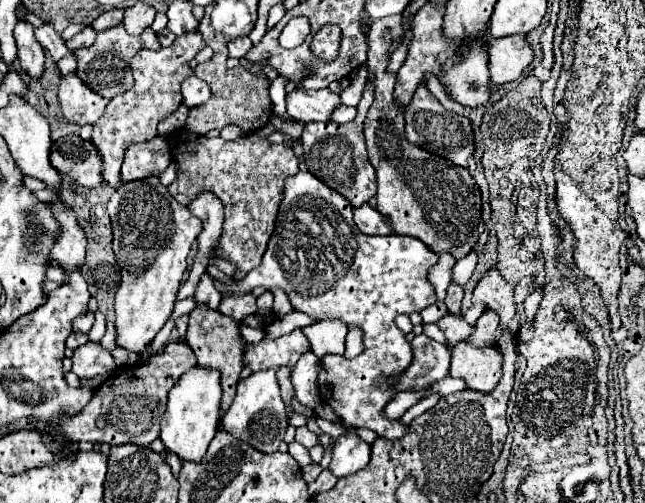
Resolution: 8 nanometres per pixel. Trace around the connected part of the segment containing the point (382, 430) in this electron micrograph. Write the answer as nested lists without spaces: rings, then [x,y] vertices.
[[[299,172],[285,180],[285,198],[279,208],[275,232],[269,240],[267,252],[263,254],[263,262],[259,268],[253,268],[243,276],[243,280],[233,280],[233,284],[225,284],[219,278],[215,278],[215,286],[219,288],[221,296],[243,296],[249,294],[257,286],[273,288],[281,286],[293,308],[299,312],[309,314],[317,320],[327,318],[343,318],[347,324],[355,324],[363,328],[365,332],[365,350],[353,360],[347,360],[343,356],[327,354],[319,360],[319,390],[323,396],[323,402],[327,402],[349,426],[355,428],[369,428],[377,432],[383,438],[399,440],[407,434],[409,426],[405,426],[401,420],[389,420],[385,418],[383,410],[389,400],[393,400],[393,386],[397,384],[399,376],[407,370],[407,366],[413,360],[411,344],[405,340],[405,334],[395,326],[395,316],[399,314],[411,314],[421,312],[423,308],[435,304],[435,290],[427,280],[429,268],[437,262],[437,256],[427,250],[417,238],[411,236],[365,236],[355,228],[353,222],[353,208],[351,204],[335,190],[325,186],[319,178],[315,178],[311,172]]]

